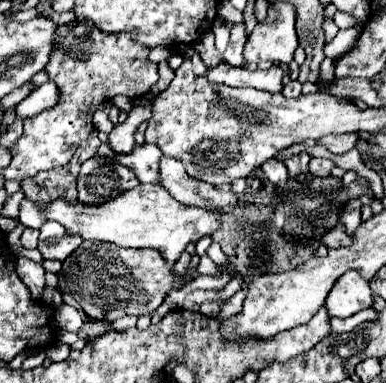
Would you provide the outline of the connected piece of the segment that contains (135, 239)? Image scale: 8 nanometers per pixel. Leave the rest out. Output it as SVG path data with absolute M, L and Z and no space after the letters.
M138 184L132 190L122 192L114 200L104 204L82 204L68 202L64 198L50 202L46 208L40 208L32 200L24 198L20 204L20 222L24 228L40 230L46 220L60 222L68 234L78 234L84 240L102 240L112 242L120 248L160 248L170 262L180 258L180 252L188 242L198 242L202 236L210 236L220 226L220 214L216 210L198 210L192 206L182 206L174 200L162 186Z

